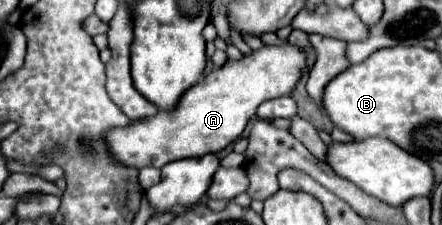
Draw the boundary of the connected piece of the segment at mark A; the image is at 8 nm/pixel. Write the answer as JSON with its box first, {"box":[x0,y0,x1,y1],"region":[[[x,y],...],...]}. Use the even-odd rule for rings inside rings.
{"box":[106,42,308,168],"region":[[[286,42],[280,46],[264,44],[240,60],[226,60],[224,66],[212,70],[204,80],[184,92],[178,108],[172,112],[160,110],[148,120],[108,132],[106,142],[112,156],[134,168],[162,168],[174,160],[198,158],[226,148],[242,136],[246,124],[256,116],[262,102],[288,96],[296,88],[302,72],[308,68],[306,58],[304,48]]]}

